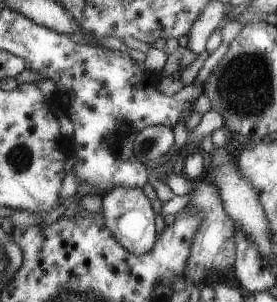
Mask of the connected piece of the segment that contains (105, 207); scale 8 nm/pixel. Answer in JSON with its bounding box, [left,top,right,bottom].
[102,186,156,256]

